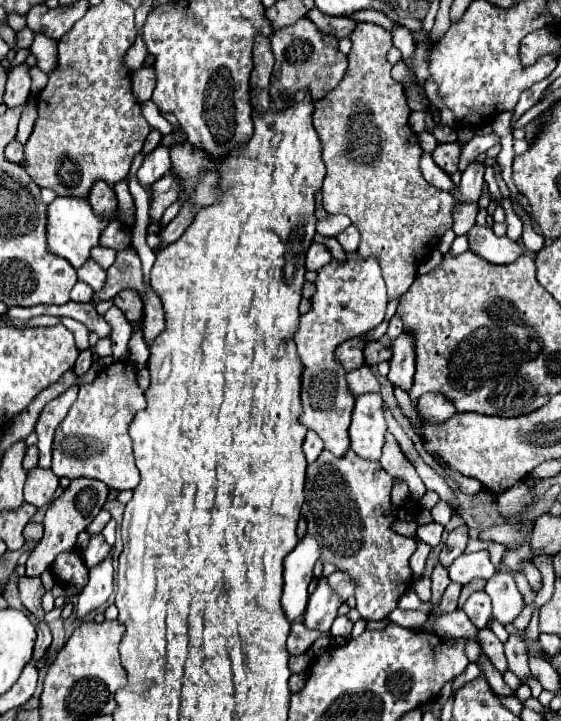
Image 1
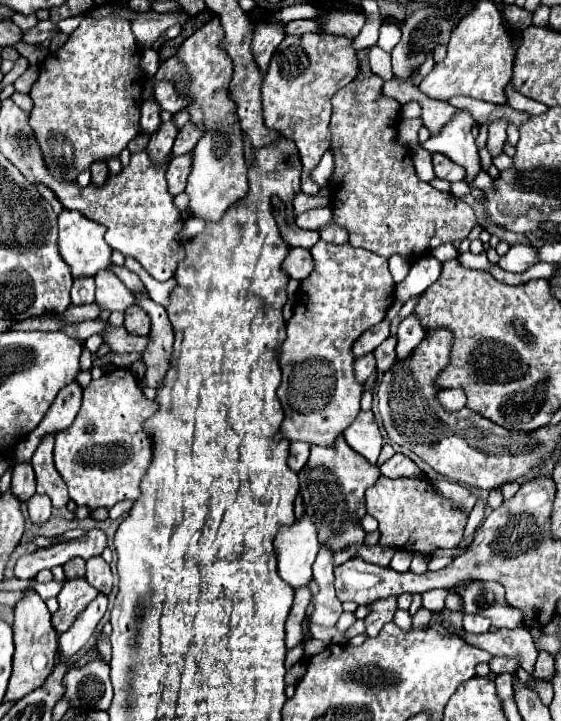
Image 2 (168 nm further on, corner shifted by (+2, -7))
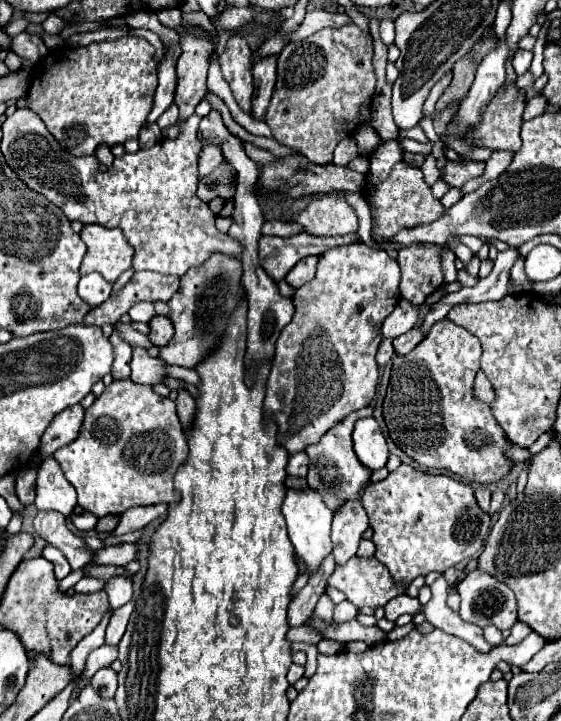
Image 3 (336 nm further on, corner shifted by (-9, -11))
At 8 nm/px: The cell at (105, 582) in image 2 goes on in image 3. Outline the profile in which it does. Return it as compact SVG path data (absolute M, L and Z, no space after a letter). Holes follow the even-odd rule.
M113 576L113 578L109 578L105 582L103 590L107 592L109 604L111 604L113 610L119 608L119 606L123 606L123 604L127 604L131 600L131 594L133 594L131 580L127 576Z

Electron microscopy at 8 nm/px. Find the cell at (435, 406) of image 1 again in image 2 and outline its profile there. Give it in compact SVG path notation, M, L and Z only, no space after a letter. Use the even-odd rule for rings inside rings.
M448 388L448 390L440 390L438 392L438 400L440 404L450 410L450 412L456 412L460 408L466 406L466 394L462 388Z

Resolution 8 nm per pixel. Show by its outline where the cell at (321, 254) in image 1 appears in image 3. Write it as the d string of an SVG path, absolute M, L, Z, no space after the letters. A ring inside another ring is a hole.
M307 256L303 260L299 260L291 270L289 274L285 276L285 280L293 286L293 288L301 288L303 284L311 282L315 278L315 268L317 268L317 256Z

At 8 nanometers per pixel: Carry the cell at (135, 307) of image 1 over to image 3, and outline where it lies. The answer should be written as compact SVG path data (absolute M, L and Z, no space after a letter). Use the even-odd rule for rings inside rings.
M155 316L155 320L149 322L149 330L149 340L159 348L165 346L173 336L173 326L167 316Z

